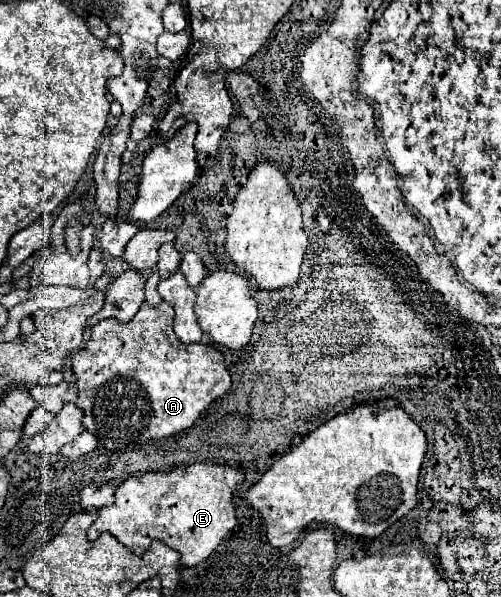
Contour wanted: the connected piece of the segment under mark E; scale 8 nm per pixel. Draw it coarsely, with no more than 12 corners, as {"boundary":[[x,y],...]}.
{"boundary":[[242,470],[132,476],[88,530],[198,566],[236,526]]}

